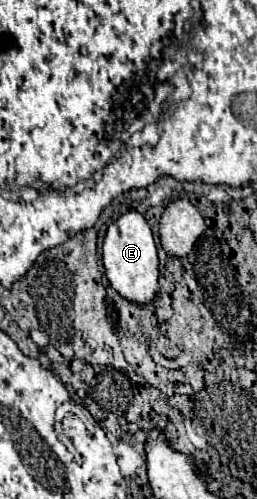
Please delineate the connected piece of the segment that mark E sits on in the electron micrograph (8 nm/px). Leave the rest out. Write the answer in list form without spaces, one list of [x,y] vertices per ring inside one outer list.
[[[130,210],[122,214],[106,232],[104,246],[102,246],[102,258],[106,268],[106,278],[110,286],[128,302],[136,306],[148,306],[152,304],[160,294],[158,284],[158,254],[156,244],[152,238],[152,230],[146,224],[144,216]]]

